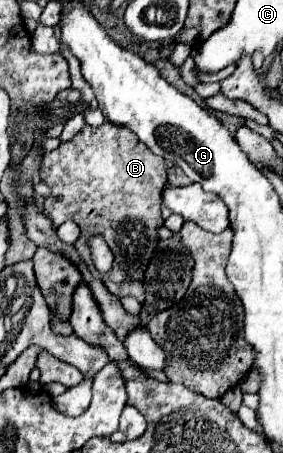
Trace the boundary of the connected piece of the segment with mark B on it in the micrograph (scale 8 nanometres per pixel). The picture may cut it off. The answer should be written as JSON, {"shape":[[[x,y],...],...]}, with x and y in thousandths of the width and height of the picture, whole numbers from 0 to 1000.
{"shape":[[[375,265],[353,283],[290,283],[254,309],[155,340],[148,397],[184,415],[184,428],[155,446],[155,472],[184,486],[191,503],[254,486],[283,499],[283,530],[297,539],[353,517],[396,552],[396,596],[353,605],[332,587],[311,587],[325,609],[346,609],[403,653],[473,653],[509,667],[509,631],[495,623],[551,547],[544,486],[572,486],[565,419],[587,406],[580,353],[544,344],[473,291]]]}

